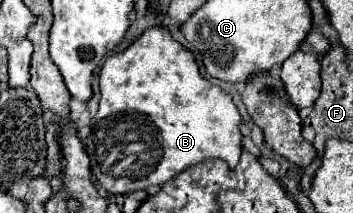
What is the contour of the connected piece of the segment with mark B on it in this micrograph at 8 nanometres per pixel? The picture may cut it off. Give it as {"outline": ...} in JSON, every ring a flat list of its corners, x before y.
{"outline":[[151,27,147,29,145,33,141,33,125,51,121,53,115,53,111,57,107,57,107,61,103,63,101,67,101,73,99,73,99,91,101,91,101,99,99,99,99,109,95,113,95,117,91,119,91,131,93,131,93,139,87,139,85,141,85,147,87,147,87,155,89,155,89,161,91,161,91,171,95,175,95,179,107,189,109,195,117,195,117,193,131,193,131,191,137,191,137,189,145,189,147,185,163,185,165,181,169,181,171,177,175,177,179,171,183,171,185,167,193,165,193,163,199,163,203,159,209,159,209,157,219,157,223,161,227,161,227,165,233,169,239,161,239,155,241,155,241,133,239,133,239,127,237,123,241,121,239,117,239,111,237,107,233,105,231,101,231,95,219,91,219,87,215,87,213,83,209,83,207,79,201,77,199,73,199,67,197,67,197,61,195,61,195,55,185,49,181,43,177,43,173,39,173,35,169,33,169,29,165,27]]}

